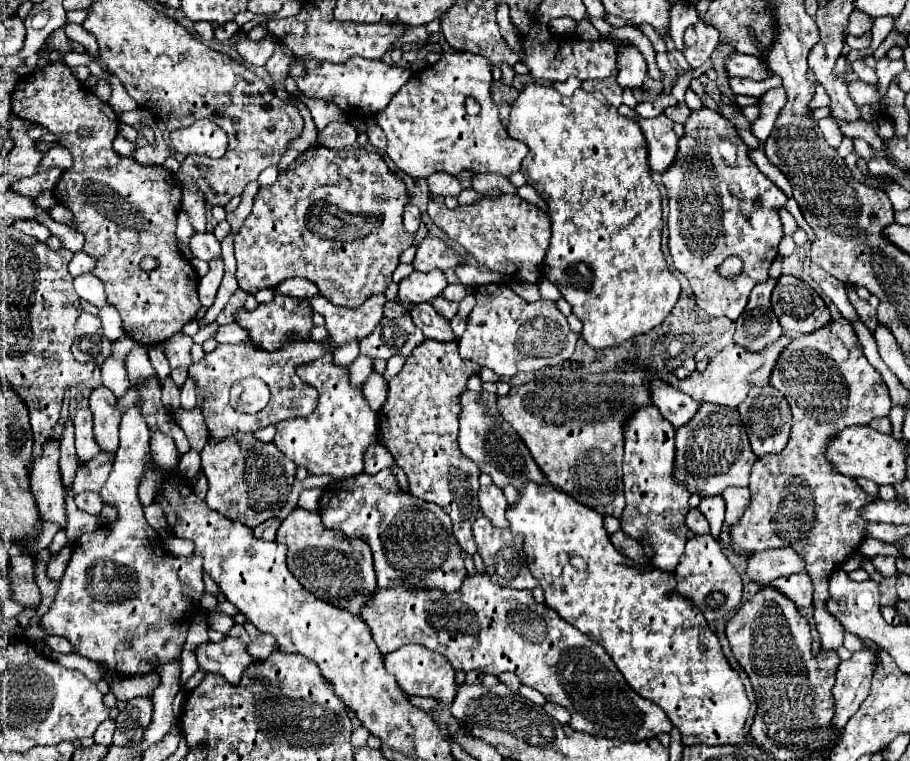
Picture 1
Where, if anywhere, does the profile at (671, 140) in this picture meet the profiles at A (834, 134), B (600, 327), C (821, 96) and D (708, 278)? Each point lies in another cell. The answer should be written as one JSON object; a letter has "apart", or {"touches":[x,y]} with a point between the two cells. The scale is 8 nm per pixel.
{"A":"apart","B":{"touches":[642,134]},"C":"apart","D":{"touches":[674,157]}}

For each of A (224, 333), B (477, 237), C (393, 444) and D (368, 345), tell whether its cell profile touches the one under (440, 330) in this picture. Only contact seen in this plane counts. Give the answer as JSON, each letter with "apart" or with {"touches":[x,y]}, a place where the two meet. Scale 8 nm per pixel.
{"A":"apart","B":"apart","C":{"touches":[441,341]},"D":{"touches":[417,327]}}

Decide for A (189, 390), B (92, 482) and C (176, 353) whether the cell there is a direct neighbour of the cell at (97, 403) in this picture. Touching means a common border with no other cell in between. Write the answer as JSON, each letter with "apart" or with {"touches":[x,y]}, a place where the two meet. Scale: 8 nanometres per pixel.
{"A":"apart","B":{"touches":[107,452]},"C":"apart"}

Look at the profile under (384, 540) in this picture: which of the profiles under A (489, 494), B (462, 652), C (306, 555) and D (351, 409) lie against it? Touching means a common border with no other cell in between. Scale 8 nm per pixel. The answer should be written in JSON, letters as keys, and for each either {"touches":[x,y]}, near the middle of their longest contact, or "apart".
{"A":"apart","B":{"touches":[425,587]},"C":{"touches":[352,538]},"D":{"touches":[348,477]}}

